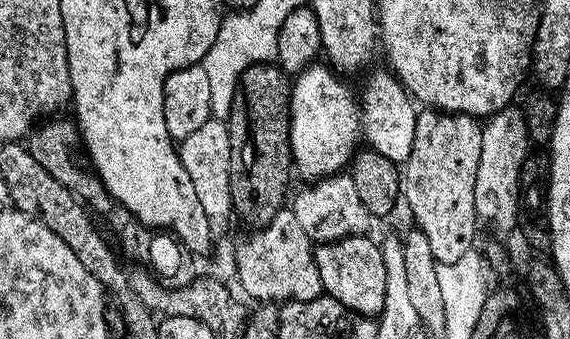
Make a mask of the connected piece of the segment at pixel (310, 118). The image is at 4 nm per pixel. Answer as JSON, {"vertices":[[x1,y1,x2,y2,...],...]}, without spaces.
{"vertices":[[313,63,292,81,290,147,294,169,299,176,301,173,308,177,306,179,319,179,339,174,356,153,363,129,369,150,397,163,407,161,410,147,414,147,418,109,408,90,395,76,383,72,374,74,368,81,369,89,364,93,364,125,360,122,360,109,351,91,327,64]]}

